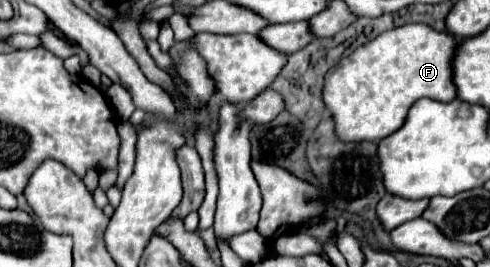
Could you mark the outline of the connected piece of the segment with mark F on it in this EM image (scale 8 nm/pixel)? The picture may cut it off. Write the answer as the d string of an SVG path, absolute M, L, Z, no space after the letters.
M405 24L379 34L365 46L359 46L353 54L343 58L325 76L323 102L331 110L335 120L335 132L343 142L379 142L405 124L409 106L419 98L433 98L439 102L451 102L457 98L457 86L453 86L453 58L459 40L449 32L439 32L427 24Z

